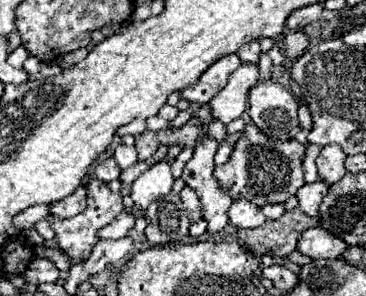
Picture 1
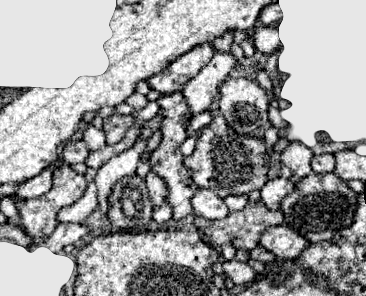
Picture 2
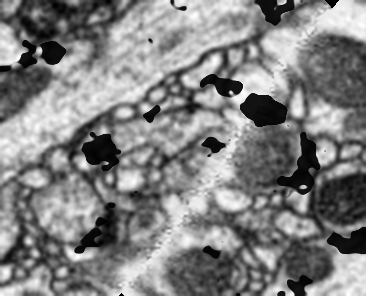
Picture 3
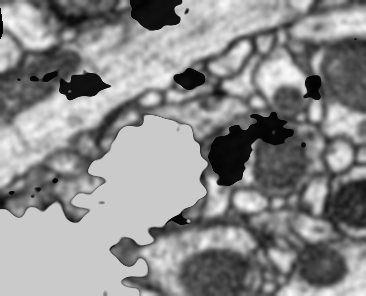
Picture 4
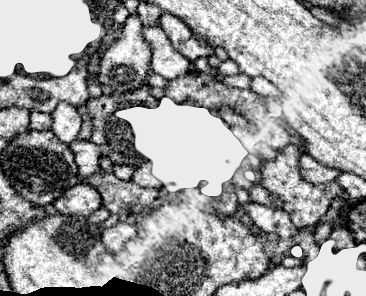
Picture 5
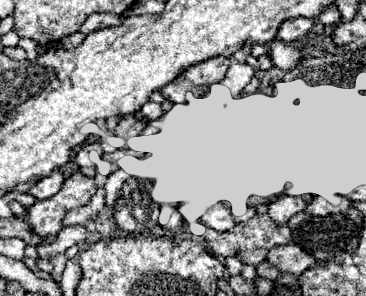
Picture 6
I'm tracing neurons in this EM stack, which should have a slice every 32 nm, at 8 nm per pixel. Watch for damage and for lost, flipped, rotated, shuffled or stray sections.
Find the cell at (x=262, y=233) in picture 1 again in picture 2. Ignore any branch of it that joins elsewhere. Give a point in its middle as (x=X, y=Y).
(x=242, y=230)

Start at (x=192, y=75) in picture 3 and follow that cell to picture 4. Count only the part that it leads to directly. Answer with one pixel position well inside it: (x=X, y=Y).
(x=227, y=66)

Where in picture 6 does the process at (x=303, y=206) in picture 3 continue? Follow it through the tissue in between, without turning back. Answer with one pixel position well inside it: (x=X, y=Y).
(x=284, y=208)

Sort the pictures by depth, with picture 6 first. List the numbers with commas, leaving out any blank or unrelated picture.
6, 2, 1, 5, 4, 3

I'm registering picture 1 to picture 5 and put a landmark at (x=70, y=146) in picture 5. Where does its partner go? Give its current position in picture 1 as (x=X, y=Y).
(x=326, y=188)

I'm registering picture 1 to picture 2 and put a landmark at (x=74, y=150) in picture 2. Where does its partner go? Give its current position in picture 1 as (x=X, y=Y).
(x=107, y=168)

